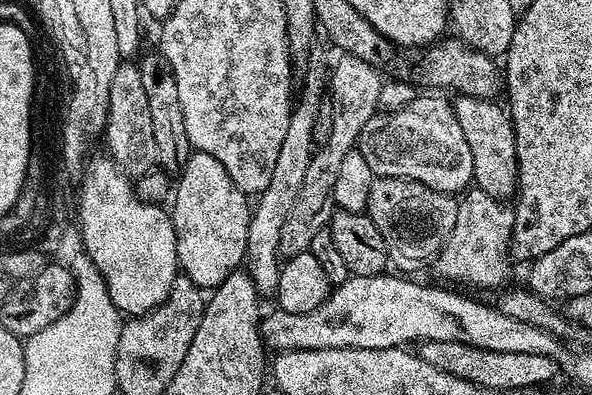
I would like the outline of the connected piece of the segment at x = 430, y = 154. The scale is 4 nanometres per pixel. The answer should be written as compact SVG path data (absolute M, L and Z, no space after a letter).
M422 93L417 99L412 101L412 105L404 105L404 109L396 109L395 111L382 111L379 114L373 115L364 125L364 129L358 135L356 149L364 157L364 161L368 161L368 169L372 169L375 176L381 177L396 177L397 179L415 179L424 185L428 185L437 191L447 193L462 193L471 186L474 174L472 173L472 149L468 149L468 140L464 137L463 130L460 129L460 121L456 121L456 113L454 112L453 102L448 98L441 99L441 94L438 93Z

